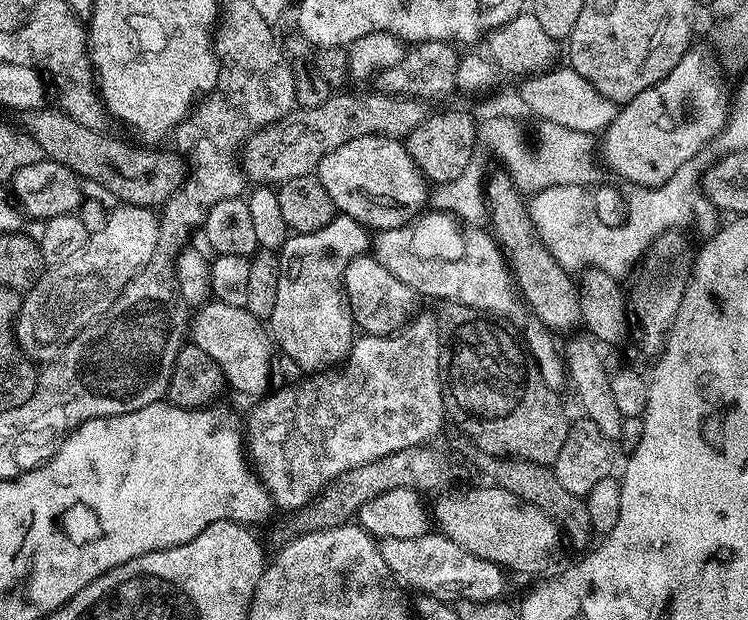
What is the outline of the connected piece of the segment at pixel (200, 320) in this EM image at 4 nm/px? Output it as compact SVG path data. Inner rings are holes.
M209 302L190 320L190 340L197 344L224 372L224 379L251 398L260 398L269 391L268 375L272 372L274 341L265 327L247 307L239 308L219 302Z

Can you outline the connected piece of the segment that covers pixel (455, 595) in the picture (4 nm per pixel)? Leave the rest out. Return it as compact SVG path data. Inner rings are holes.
M429 534L414 538L383 538L379 541L382 558L386 558L386 566L390 566L392 575L405 589L418 592L417 594L427 594L429 597L436 597L445 602L455 602L458 600L498 600L505 595L504 576L505 573L498 565L489 560L478 558L470 554L458 542L454 542L450 537L443 534Z

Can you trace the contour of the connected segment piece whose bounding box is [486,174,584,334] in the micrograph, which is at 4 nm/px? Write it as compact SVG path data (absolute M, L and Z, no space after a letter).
M499 175L492 181L487 181L486 203L490 209L491 231L506 257L515 287L523 303L525 300L532 307L531 315L543 322L549 332L575 333L575 328L581 327L584 319L577 281L572 281L573 273L563 268L540 240L536 228L532 225L532 219L528 216L525 197L517 192L507 175Z

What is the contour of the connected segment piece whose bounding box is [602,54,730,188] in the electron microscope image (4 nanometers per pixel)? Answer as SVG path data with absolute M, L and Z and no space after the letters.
M689 54L680 59L678 66L674 66L674 70L670 70L670 74L666 74L666 78L662 78L662 82L658 82L652 88L642 90L642 94L638 94L635 98L629 100L627 104L623 105L623 107L617 111L616 117L609 122L607 128L605 128L602 133L602 139L604 139L604 160L608 163L609 170L617 172L622 179L629 180L629 185L639 186L641 188L657 188L659 184L666 183L667 180L675 174L678 170L678 166L682 166L687 160L696 160L707 140L708 143L715 141L716 137L720 135L720 131L724 129L729 111L729 105L727 103L724 105L724 96L720 93L719 86L710 79L707 66L702 64L700 57L695 56L695 54Z

